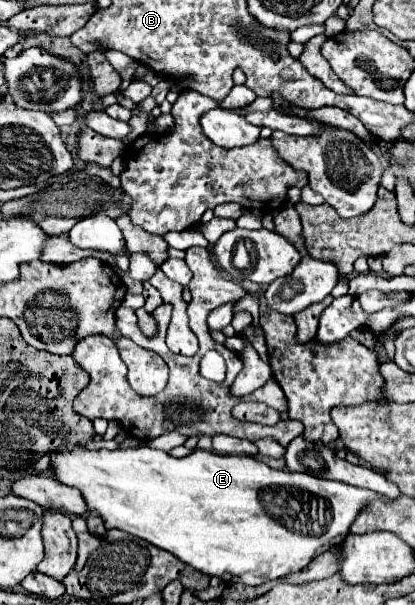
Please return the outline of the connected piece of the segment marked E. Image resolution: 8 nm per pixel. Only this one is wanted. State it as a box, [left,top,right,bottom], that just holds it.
[51,445,389,585]

